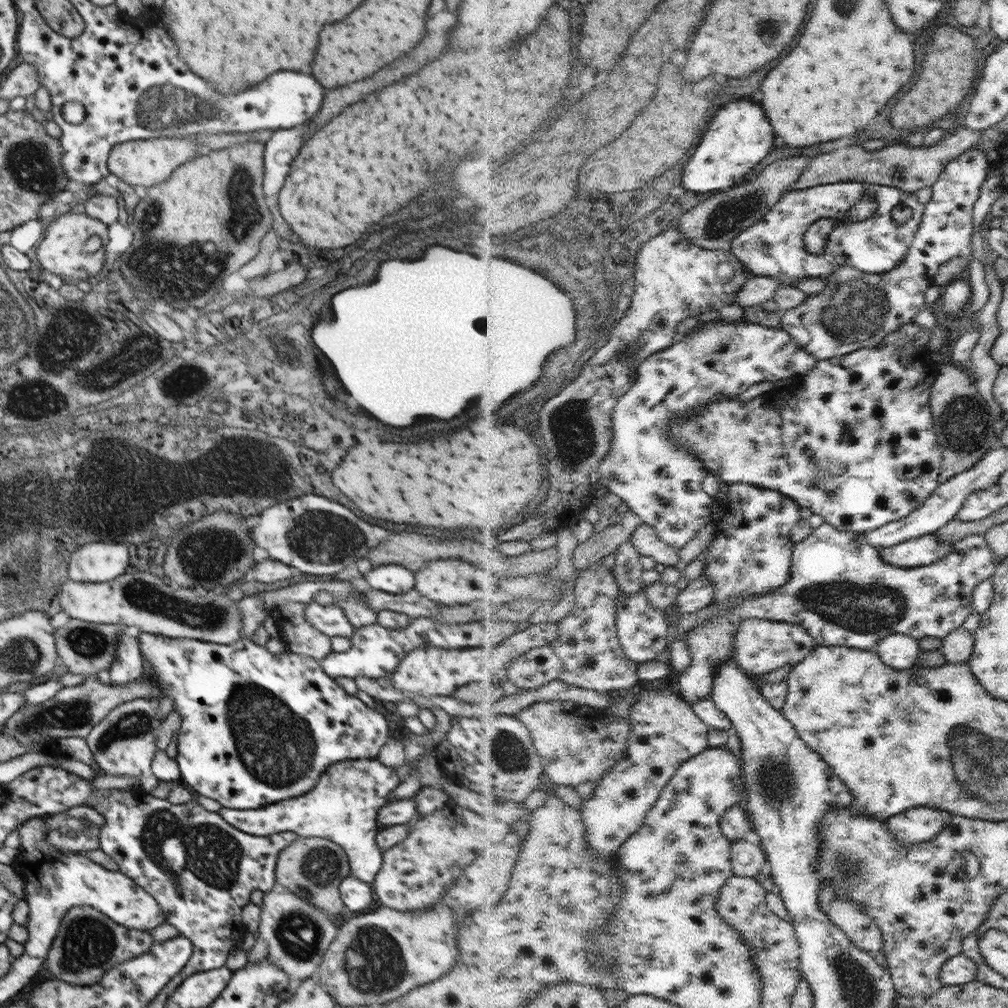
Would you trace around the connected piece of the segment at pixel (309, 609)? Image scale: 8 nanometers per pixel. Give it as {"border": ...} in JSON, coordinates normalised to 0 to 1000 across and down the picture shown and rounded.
{"border":[[[311,595],[304,598],[305,615],[311,619],[316,627],[329,632],[342,632],[348,634],[352,624],[343,614],[341,606],[335,600],[319,601]]]}

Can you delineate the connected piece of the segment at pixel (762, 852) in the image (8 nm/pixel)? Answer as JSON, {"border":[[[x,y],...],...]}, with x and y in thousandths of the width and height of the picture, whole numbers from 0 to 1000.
{"border":[[[739,832],[727,837],[727,859],[730,868],[752,871],[762,854],[762,846],[757,837],[748,837]]]}

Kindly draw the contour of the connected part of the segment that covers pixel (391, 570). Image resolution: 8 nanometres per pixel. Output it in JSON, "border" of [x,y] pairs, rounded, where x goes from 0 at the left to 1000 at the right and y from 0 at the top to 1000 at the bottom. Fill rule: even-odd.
{"border":[[[399,561],[370,562],[363,568],[361,579],[379,587],[399,589],[412,583],[411,568]]]}

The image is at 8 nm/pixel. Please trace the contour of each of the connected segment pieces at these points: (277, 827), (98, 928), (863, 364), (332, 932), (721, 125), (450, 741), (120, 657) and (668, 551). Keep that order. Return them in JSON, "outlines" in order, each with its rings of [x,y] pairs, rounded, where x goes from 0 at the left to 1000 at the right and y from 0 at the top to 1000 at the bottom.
{"outlines":[[[[344,753],[329,757],[302,790],[243,805],[219,801],[215,807],[228,819],[250,829],[289,825],[327,832],[343,845],[347,868],[368,877],[379,860],[380,845],[401,833],[407,824],[406,816],[377,822],[373,815],[376,804],[385,797],[383,791],[398,774],[393,764],[381,761],[374,753]]],[[[75,899],[63,908],[46,954],[54,971],[71,977],[92,977],[110,960],[147,944],[151,936],[153,933],[148,924],[125,921],[115,917],[95,901]]],[[[905,319],[894,324],[894,327],[881,331],[881,334],[867,345],[855,345],[842,352],[835,352],[821,357],[812,358],[812,362],[800,373],[793,373],[787,382],[774,389],[766,388],[753,392],[746,398],[738,399],[734,392],[718,394],[712,398],[698,400],[687,408],[687,414],[681,418],[667,420],[667,437],[690,450],[704,468],[710,468],[714,475],[726,482],[731,479],[743,479],[766,484],[791,496],[796,502],[803,503],[818,516],[833,524],[845,528],[866,527],[879,520],[891,517],[917,502],[919,495],[933,482],[933,470],[936,457],[935,443],[931,440],[925,413],[923,413],[923,381],[929,377],[927,363],[919,351],[919,341],[923,337],[923,327]]],[[[265,884],[257,901],[259,908],[255,925],[266,937],[264,951],[284,963],[286,969],[295,976],[314,967],[320,948],[336,922],[325,906],[313,901],[288,884]]],[[[732,99],[722,103],[706,121],[692,151],[685,159],[679,175],[680,187],[687,190],[710,192],[740,183],[740,175],[764,155],[770,145],[770,131],[760,115],[760,109],[746,99]]],[[[481,703],[470,711],[447,711],[446,723],[431,743],[439,769],[471,787],[492,789],[496,793],[520,796],[536,783],[538,770],[543,768],[540,752],[532,741],[526,721],[514,709],[494,708]]],[[[124,624],[116,638],[116,651],[110,660],[109,680],[120,681],[143,671],[143,653],[138,643],[138,635],[133,625]]],[[[638,518],[628,532],[631,544],[641,552],[646,552],[661,562],[678,562],[675,545],[657,535],[653,525]]]]}

